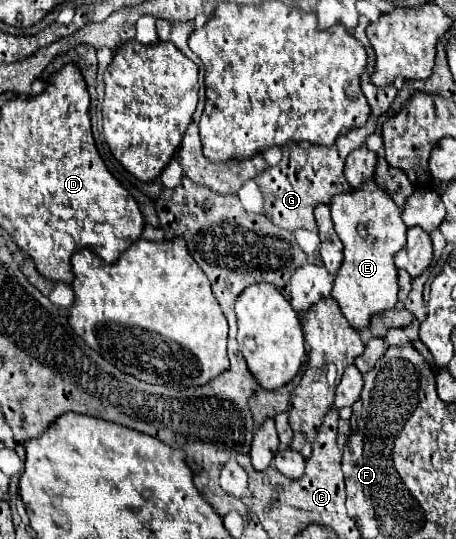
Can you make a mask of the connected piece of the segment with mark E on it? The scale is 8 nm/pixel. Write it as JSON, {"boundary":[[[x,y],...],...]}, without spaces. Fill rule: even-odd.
{"boundary":[[[368,181],[360,191],[350,191],[346,195],[336,195],[330,203],[332,211],[332,221],[336,227],[336,233],[340,241],[344,243],[344,261],[336,273],[334,285],[332,285],[332,299],[340,305],[344,317],[348,319],[350,327],[356,331],[362,331],[370,325],[372,315],[388,311],[396,305],[396,293],[398,293],[398,283],[396,283],[396,265],[394,265],[394,253],[402,249],[406,243],[406,225],[400,219],[400,209],[398,205],[382,191],[374,181]],[[358,227],[366,227],[366,235],[362,237],[358,233]]]}

